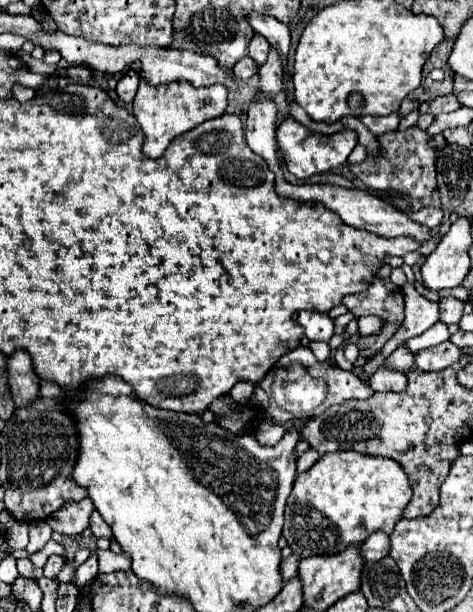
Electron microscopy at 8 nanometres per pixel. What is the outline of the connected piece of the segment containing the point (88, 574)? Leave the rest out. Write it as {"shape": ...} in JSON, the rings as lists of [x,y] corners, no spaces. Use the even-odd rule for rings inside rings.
{"shape":[[[90,551],[90,559],[84,563],[84,565],[80,565],[78,569],[76,569],[76,587],[82,591],[96,575],[98,575],[98,561],[96,561],[98,557],[96,557],[96,551]]]}

